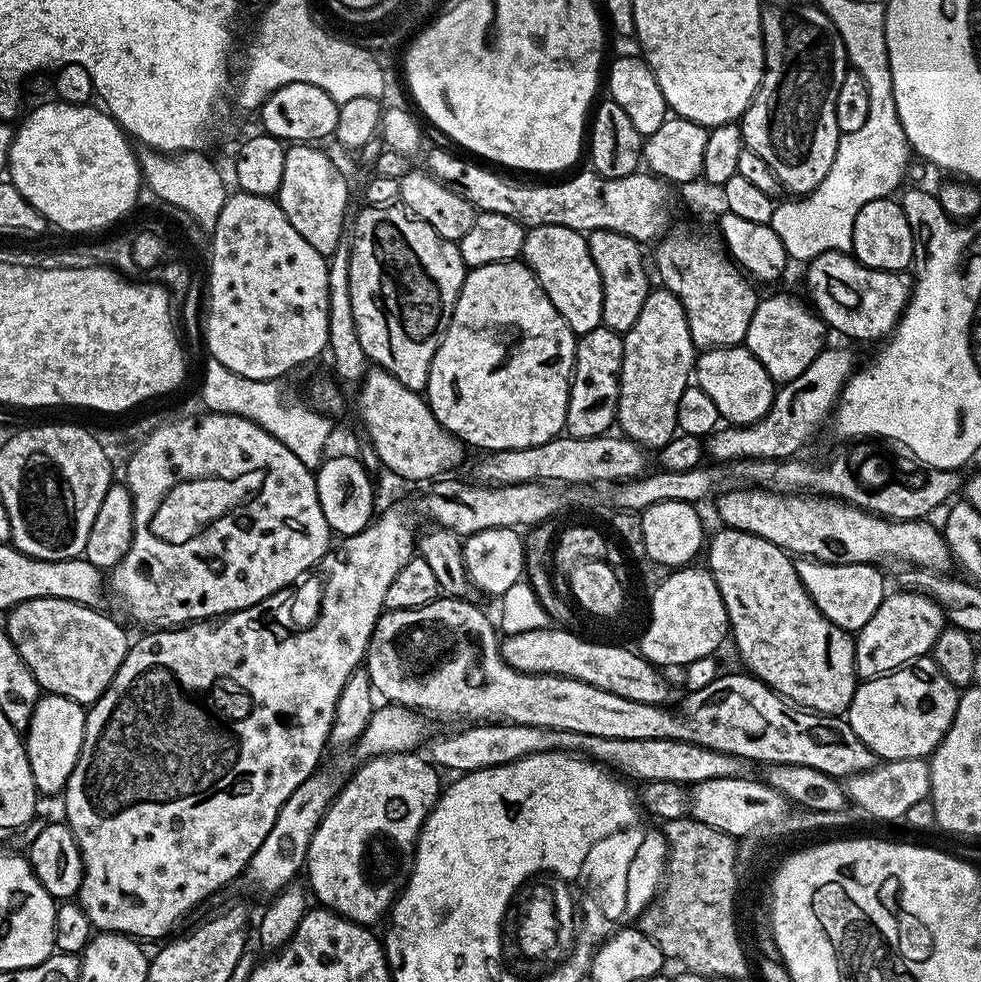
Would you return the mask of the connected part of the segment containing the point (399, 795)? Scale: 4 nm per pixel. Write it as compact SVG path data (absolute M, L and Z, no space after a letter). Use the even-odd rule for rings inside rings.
M389 752L386 756L373 756L365 760L347 777L328 813L314 830L308 847L306 876L311 895L316 896L321 905L331 908L347 920L365 926L375 925L375 920L383 921L392 903L404 887L416 840L432 807L442 795L441 773L424 759L423 755L411 752Z

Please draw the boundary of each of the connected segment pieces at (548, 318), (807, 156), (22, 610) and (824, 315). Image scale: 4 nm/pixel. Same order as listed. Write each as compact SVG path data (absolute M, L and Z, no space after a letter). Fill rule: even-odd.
M514 259L471 269L464 277L450 326L430 362L426 399L434 418L465 445L484 448L480 450L488 454L555 440L565 431L577 339L527 264Z
M804 4L801 8L765 7L760 13L760 29L764 35L764 73L762 74L762 82L742 117L744 147L754 150L758 154L758 158L762 158L762 162L766 162L766 166L770 166L770 170L780 179L781 189L785 193L788 191L788 194L793 197L803 198L819 186L822 178L826 178L827 172L830 171L830 165L834 162L834 154L838 150L838 142L842 133L838 126L838 118L834 118L834 98L838 98L838 86L842 86L842 78L850 71L848 55L842 46L842 38L834 26L834 22L830 22L828 15L818 6L812 5L811 8L810 5Z
M34 598L7 613L10 642L45 693L91 706L118 674L130 639L110 617L96 611L100 610L62 598Z
M846 252L818 254L818 258L807 261L806 268L808 268L808 292L812 295L811 307L831 331L833 328L834 331L841 332L842 335L849 336L852 340L880 342L891 336L912 296L914 276L911 271L887 272L867 268L866 265L860 264L855 256Z

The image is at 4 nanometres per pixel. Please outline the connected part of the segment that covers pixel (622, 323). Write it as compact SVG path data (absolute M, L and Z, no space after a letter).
M594 230L587 233L586 239L588 241L588 249L590 250L590 258L594 258L594 266L598 266L598 274L602 278L602 324L603 327L614 330L618 333L626 333L634 326L634 322L638 322L638 314L642 314L642 306L646 303L646 298L650 291L650 283L648 284L648 272L650 276L650 268L644 265L644 252L642 249L641 241L634 238L626 238L626 234L618 234L617 232L611 232L610 230Z

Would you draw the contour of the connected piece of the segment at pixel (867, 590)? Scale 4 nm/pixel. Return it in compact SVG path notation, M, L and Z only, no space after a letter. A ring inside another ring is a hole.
M804 562L799 565L800 577L810 594L810 598L834 622L834 626L844 628L847 632L857 633L870 618L874 618L874 610L884 601L886 587L881 570L874 564L821 564Z

